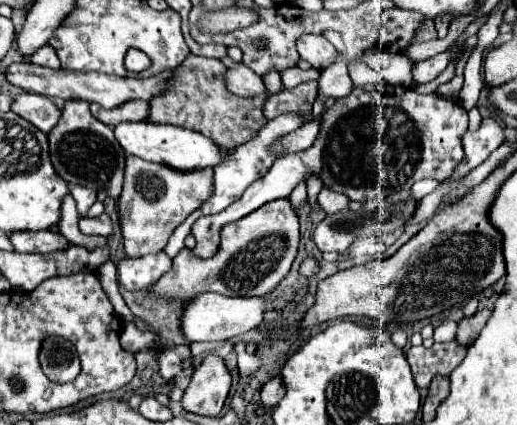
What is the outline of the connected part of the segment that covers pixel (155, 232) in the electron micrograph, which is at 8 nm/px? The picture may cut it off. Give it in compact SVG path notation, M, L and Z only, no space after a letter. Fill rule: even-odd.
M130 155L126 159L124 189L118 203L120 227L128 257L160 253L168 243L172 231L212 195L212 189L212 169L176 171L172 167L148 163L140 157Z

